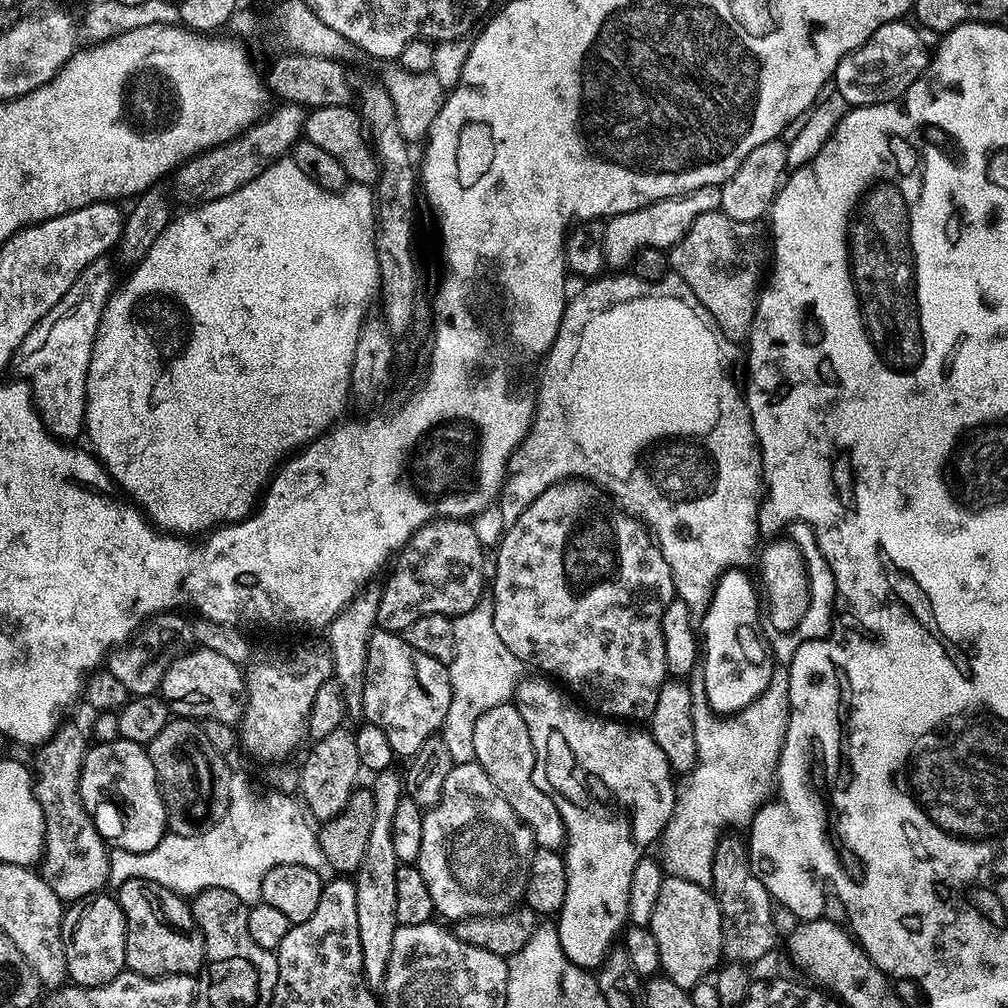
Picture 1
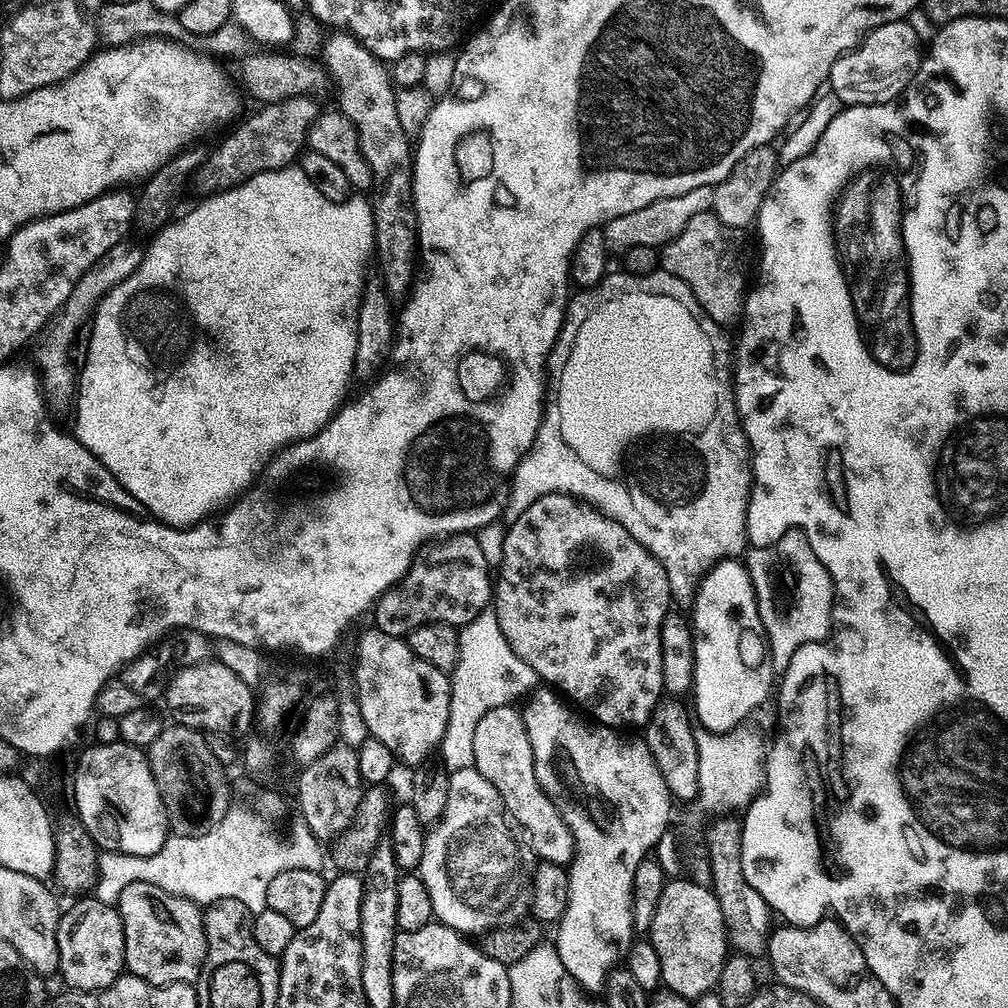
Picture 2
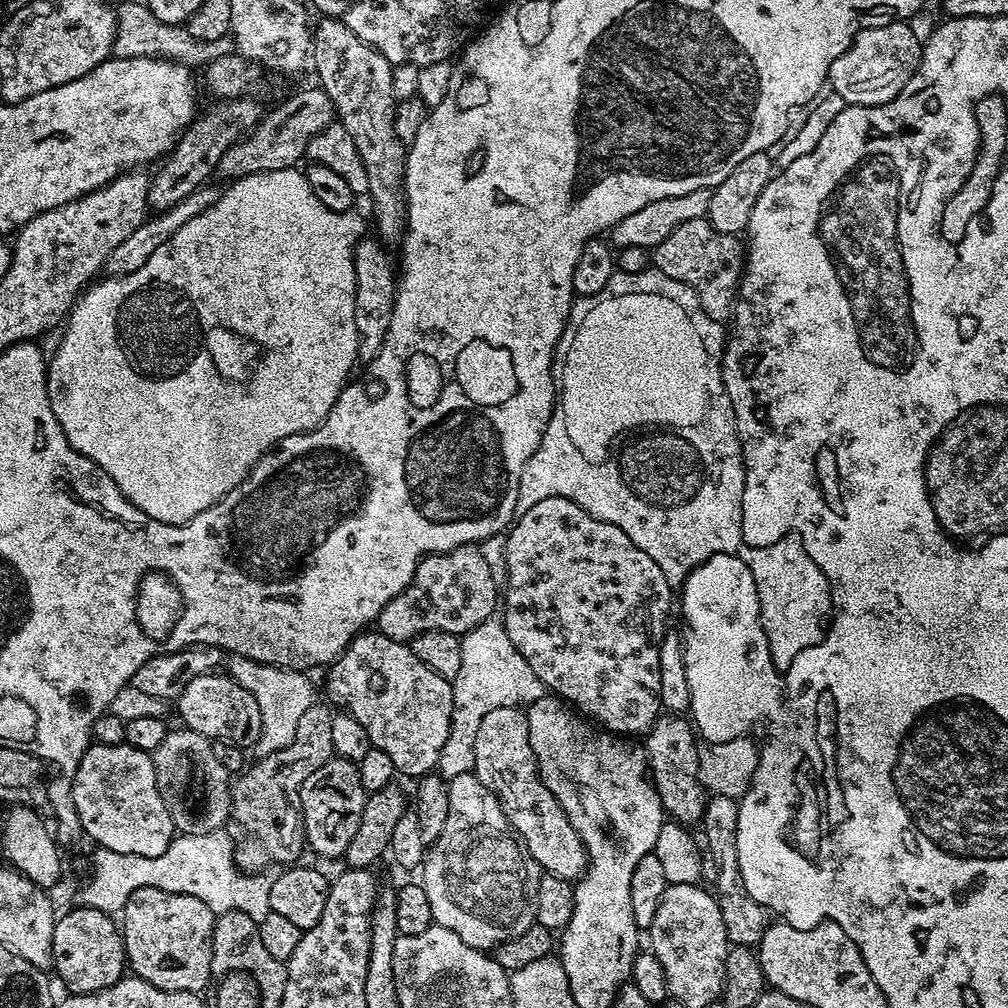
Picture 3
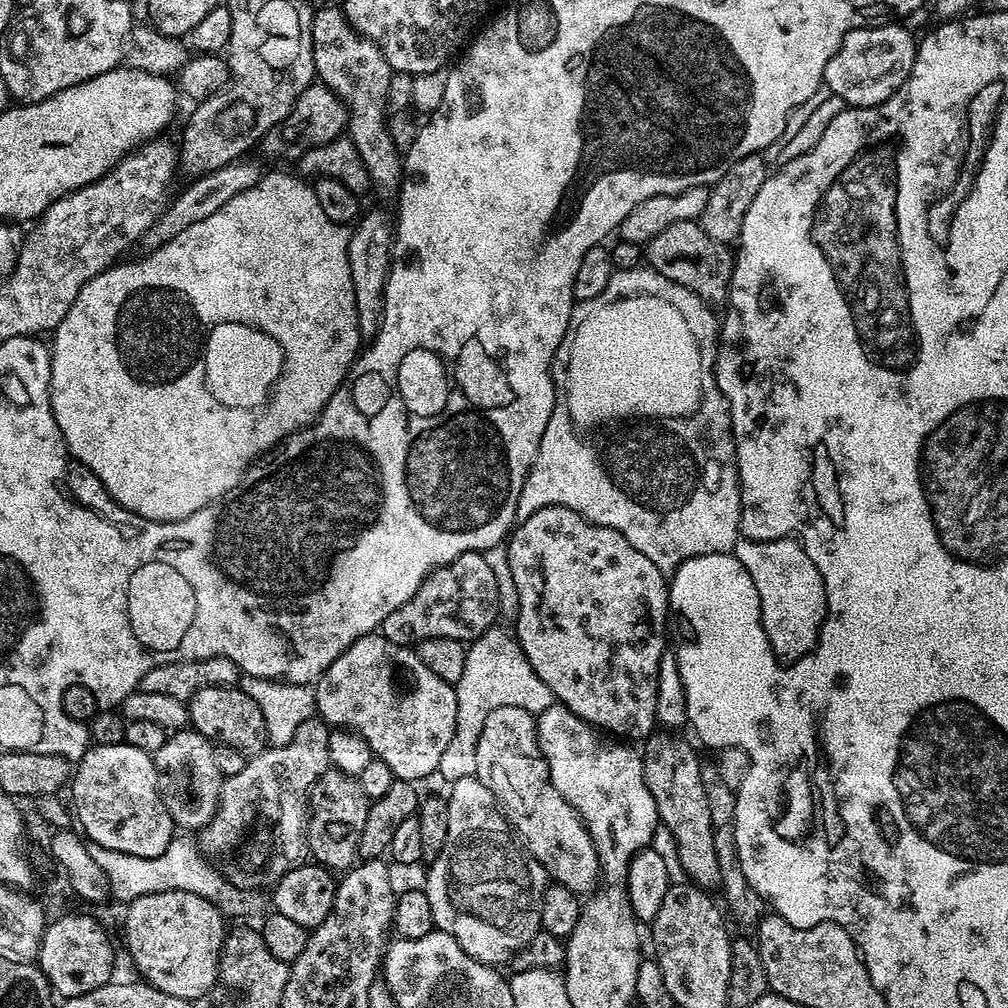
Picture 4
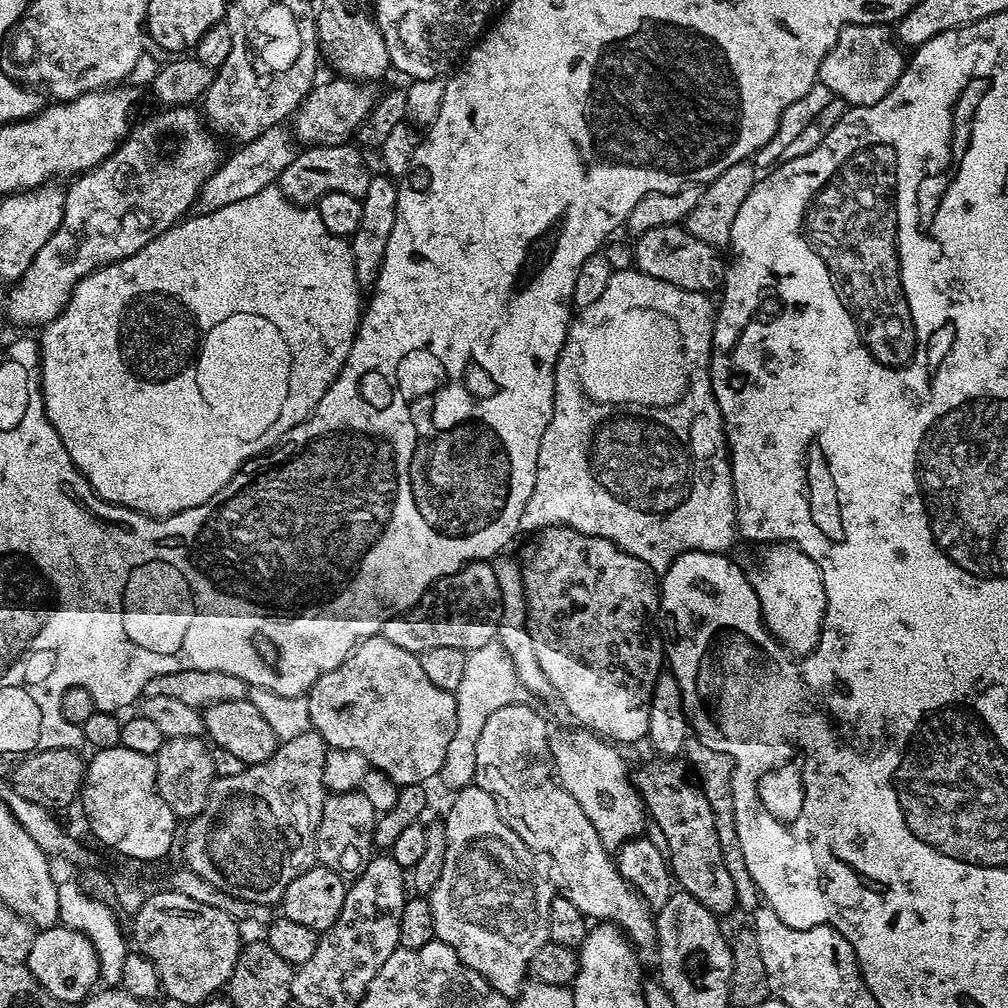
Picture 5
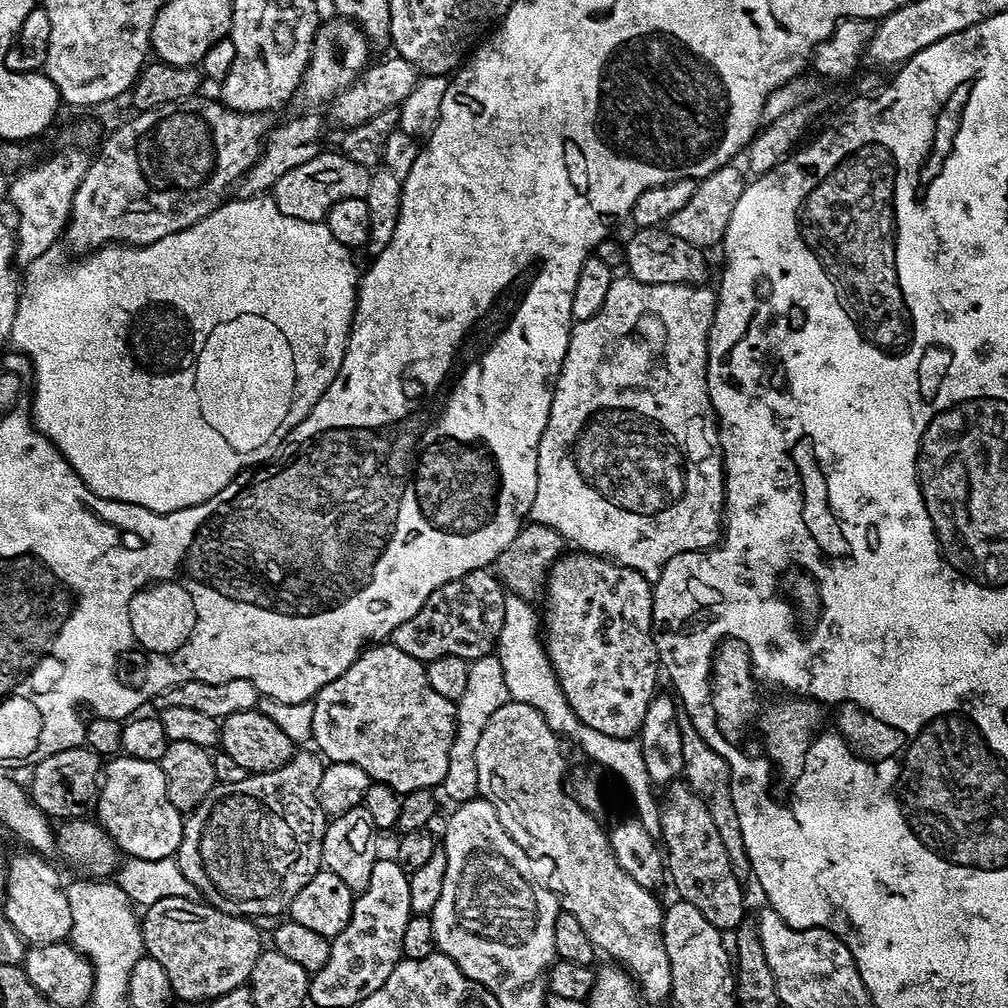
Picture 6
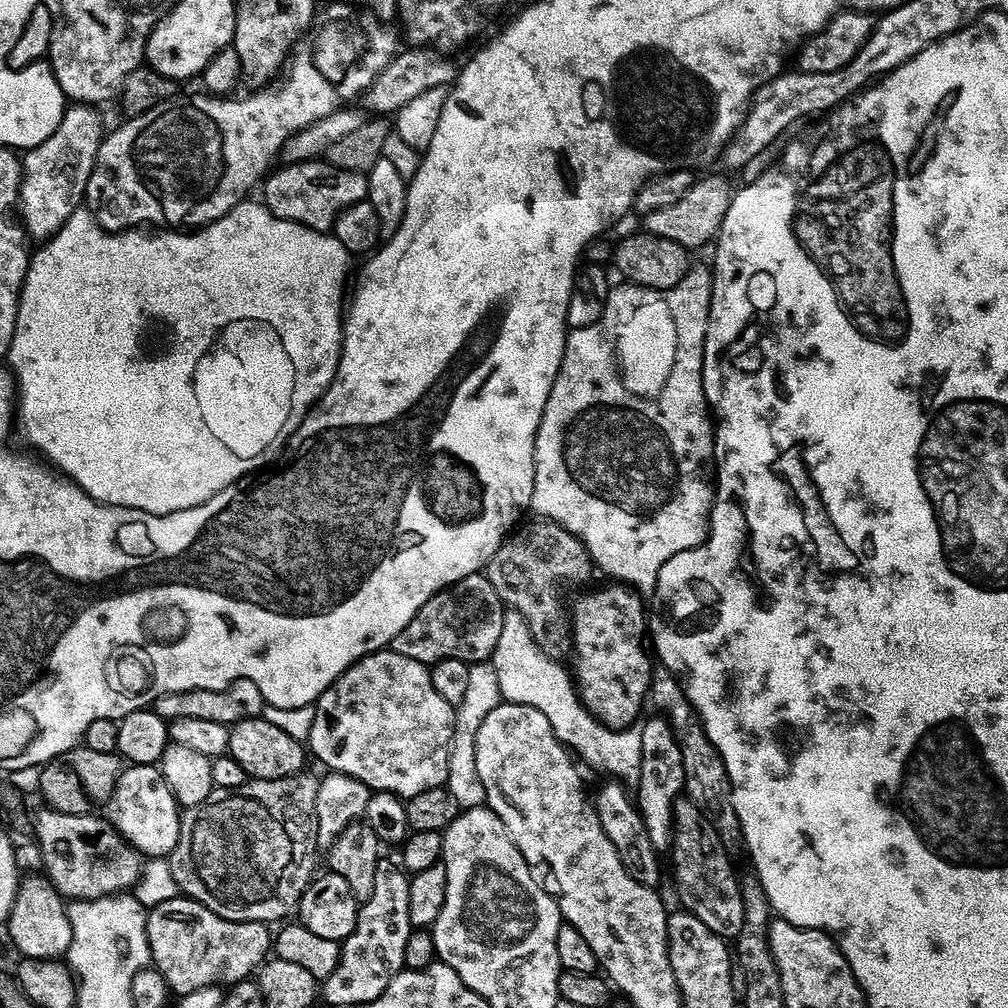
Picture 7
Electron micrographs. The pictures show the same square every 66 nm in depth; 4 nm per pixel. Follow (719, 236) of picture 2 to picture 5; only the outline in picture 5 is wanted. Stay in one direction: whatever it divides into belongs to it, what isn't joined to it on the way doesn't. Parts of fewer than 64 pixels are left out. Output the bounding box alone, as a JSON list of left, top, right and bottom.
[634,224,726,294]

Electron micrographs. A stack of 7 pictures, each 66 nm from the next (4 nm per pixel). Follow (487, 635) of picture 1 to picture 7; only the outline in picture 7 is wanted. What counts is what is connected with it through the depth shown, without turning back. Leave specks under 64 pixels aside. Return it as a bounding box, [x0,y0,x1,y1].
[446,662,502,809]

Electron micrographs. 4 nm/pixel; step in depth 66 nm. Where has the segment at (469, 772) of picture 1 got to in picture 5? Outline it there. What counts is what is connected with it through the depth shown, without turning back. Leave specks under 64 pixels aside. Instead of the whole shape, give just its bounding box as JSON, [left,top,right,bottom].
[430,786,554,998]

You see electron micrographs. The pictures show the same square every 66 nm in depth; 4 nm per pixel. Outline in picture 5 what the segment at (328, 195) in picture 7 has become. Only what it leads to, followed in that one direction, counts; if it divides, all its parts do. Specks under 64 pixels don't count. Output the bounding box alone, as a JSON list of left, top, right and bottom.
[278,143,373,206]

